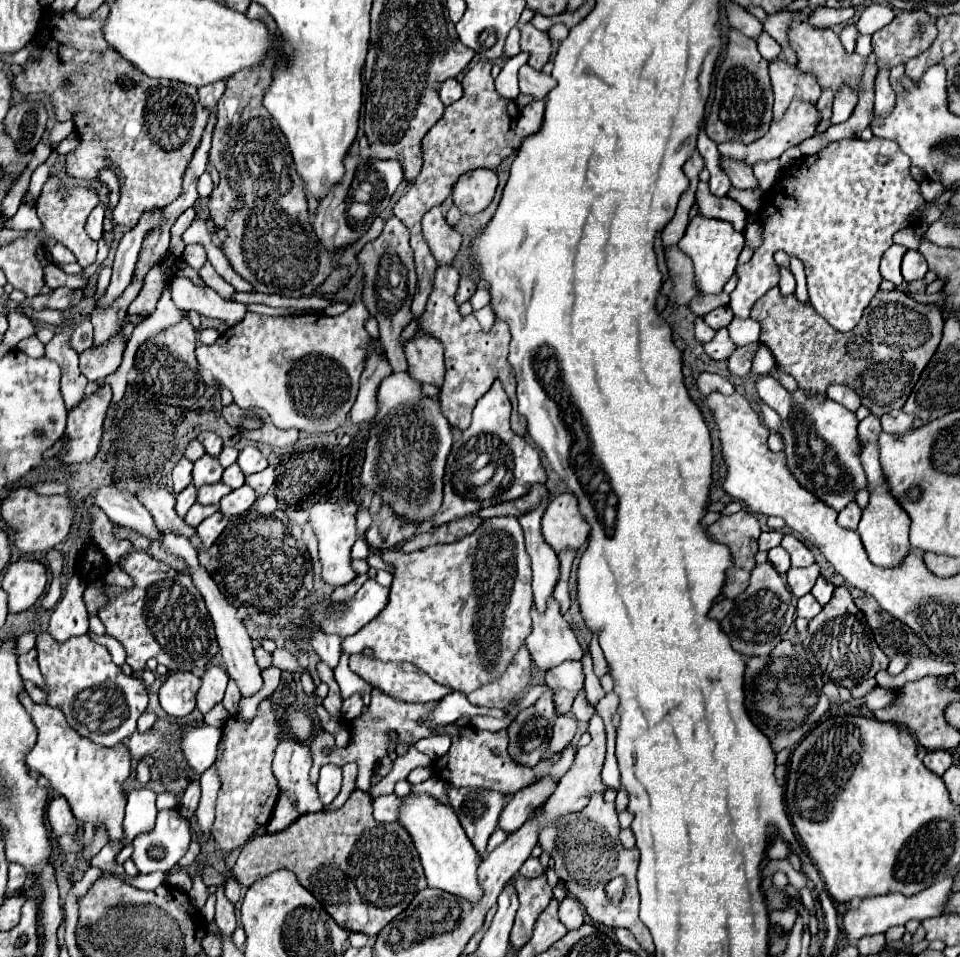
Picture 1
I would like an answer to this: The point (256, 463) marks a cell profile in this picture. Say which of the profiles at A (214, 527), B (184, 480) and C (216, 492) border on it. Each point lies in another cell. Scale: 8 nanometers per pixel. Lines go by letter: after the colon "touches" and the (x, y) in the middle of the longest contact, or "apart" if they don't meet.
A: apart
B: apart
C: apart

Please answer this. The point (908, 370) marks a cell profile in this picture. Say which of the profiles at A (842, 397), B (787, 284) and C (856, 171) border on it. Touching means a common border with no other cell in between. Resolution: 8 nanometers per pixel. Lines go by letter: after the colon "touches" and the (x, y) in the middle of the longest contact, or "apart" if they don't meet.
A: touches (848, 385)
B: touches (782, 292)
C: touches (832, 325)

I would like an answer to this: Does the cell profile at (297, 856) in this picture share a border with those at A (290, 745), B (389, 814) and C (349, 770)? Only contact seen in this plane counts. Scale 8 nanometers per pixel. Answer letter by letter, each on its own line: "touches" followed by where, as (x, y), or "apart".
A: touches (312, 812)
B: touches (376, 818)
C: touches (343, 803)

